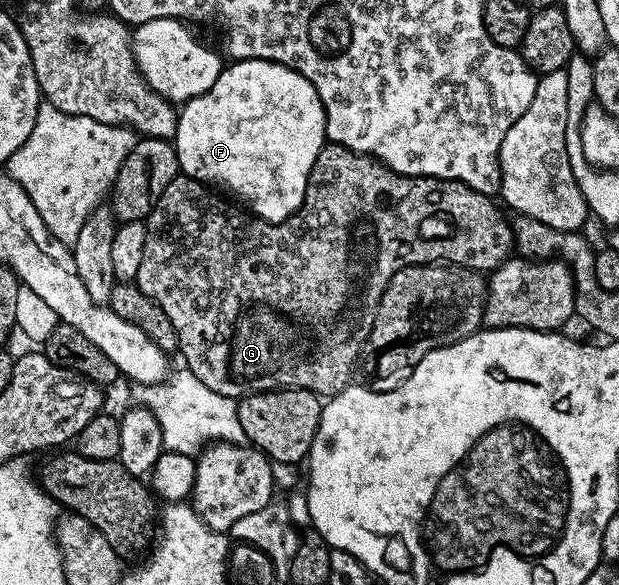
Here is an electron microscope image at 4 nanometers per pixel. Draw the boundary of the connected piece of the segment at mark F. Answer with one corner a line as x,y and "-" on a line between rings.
261,58
236,60
228,65
221,69
218,80
214,80
206,92
183,103
179,111
174,145
180,174
185,178
197,178
221,191
229,190
233,194
231,197
257,218
284,222
298,212
304,202
314,160
318,160
318,152
326,144
324,105
314,84
289,66
263,62

